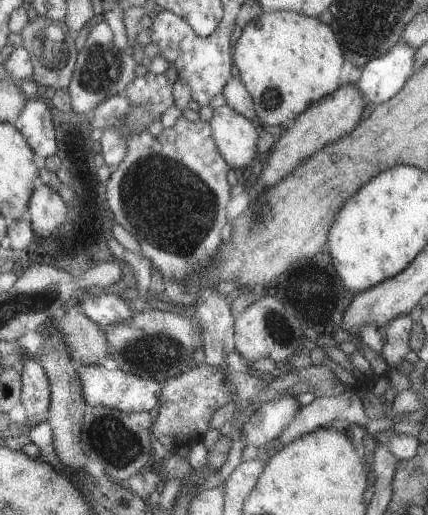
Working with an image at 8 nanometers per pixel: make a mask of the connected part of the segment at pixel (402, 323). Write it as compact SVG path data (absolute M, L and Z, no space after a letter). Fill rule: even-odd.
M400 315L397 316L396 319L392 319L385 327L384 327L384 334L386 334L386 343L383 345L382 349L379 351L379 354L383 358L383 360L386 362L388 369L395 368L395 366L398 364L399 368L401 369L401 366L403 364L406 364L406 361L404 361L400 365L400 360L403 358L405 359L406 353L409 352L408 348L408 335L410 334L410 326L412 326L412 321L410 320L410 317L408 315Z

